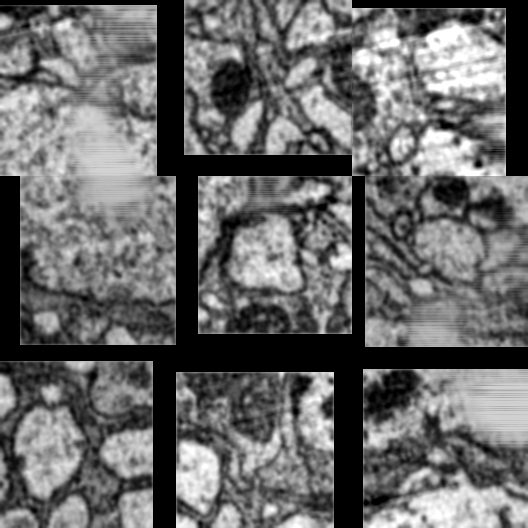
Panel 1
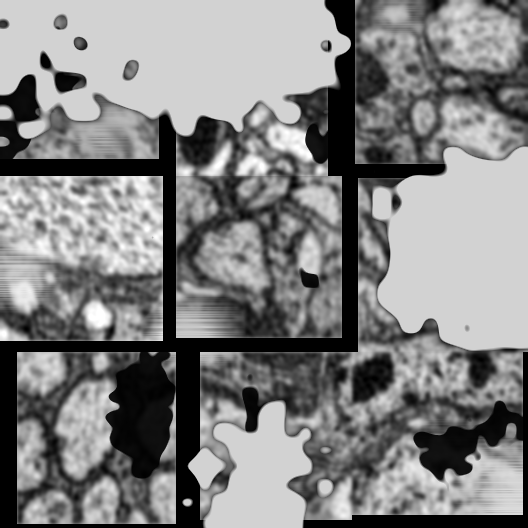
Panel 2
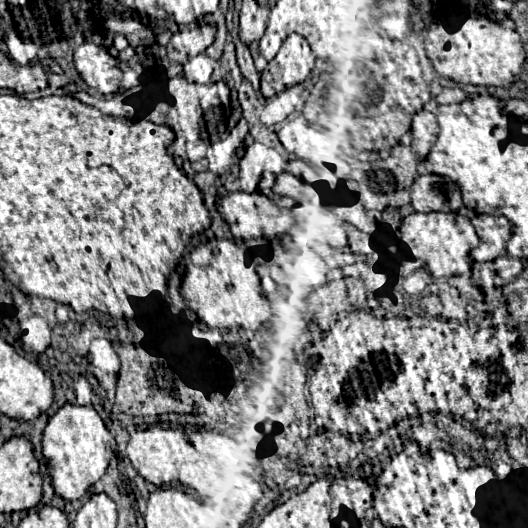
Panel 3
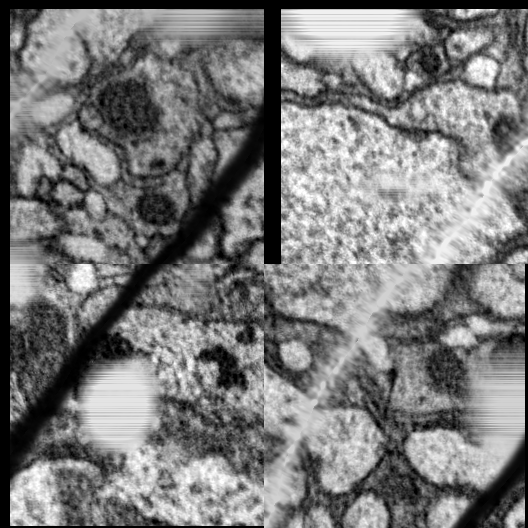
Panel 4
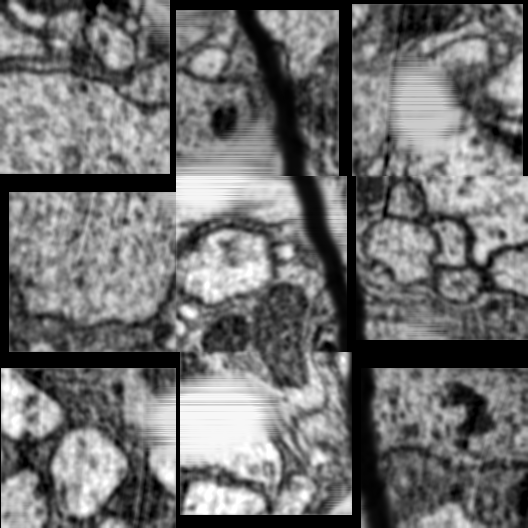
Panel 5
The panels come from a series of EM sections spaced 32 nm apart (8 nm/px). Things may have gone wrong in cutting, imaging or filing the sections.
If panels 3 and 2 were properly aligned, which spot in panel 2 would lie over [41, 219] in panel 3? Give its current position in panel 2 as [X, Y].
[23, 188]

